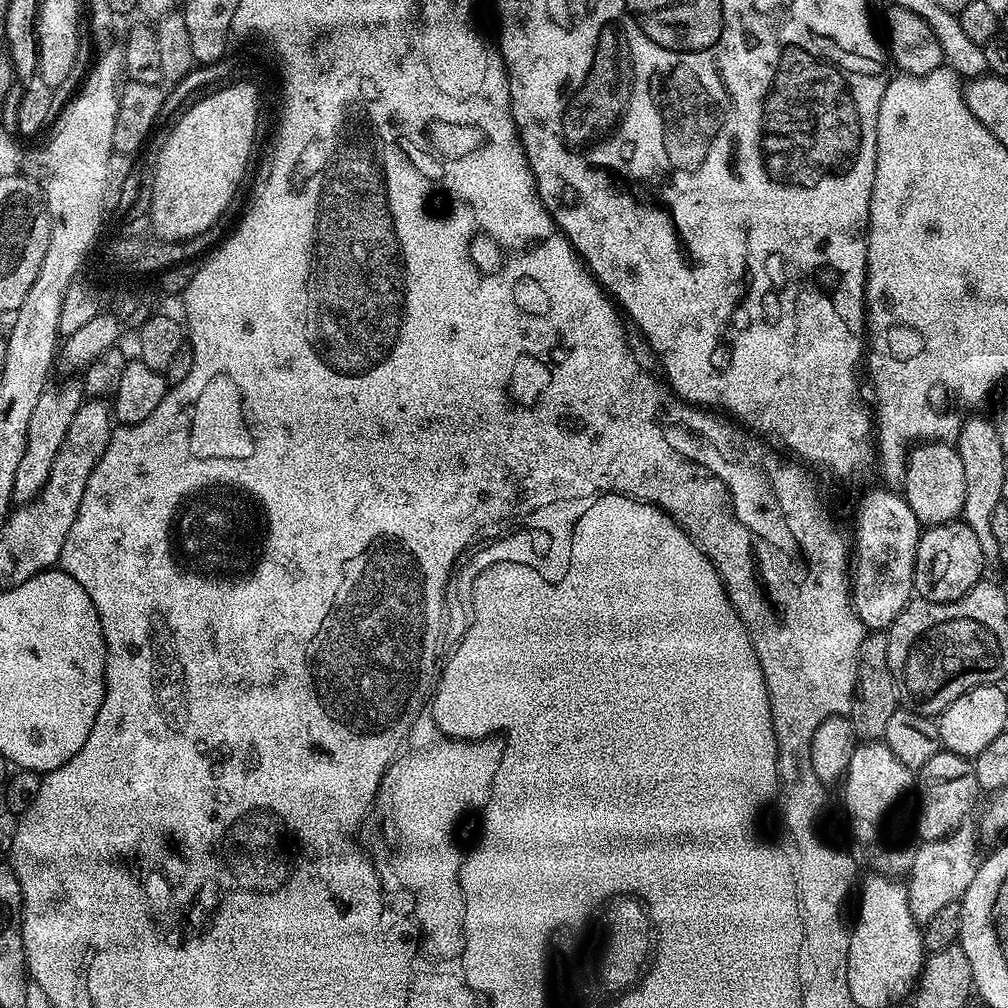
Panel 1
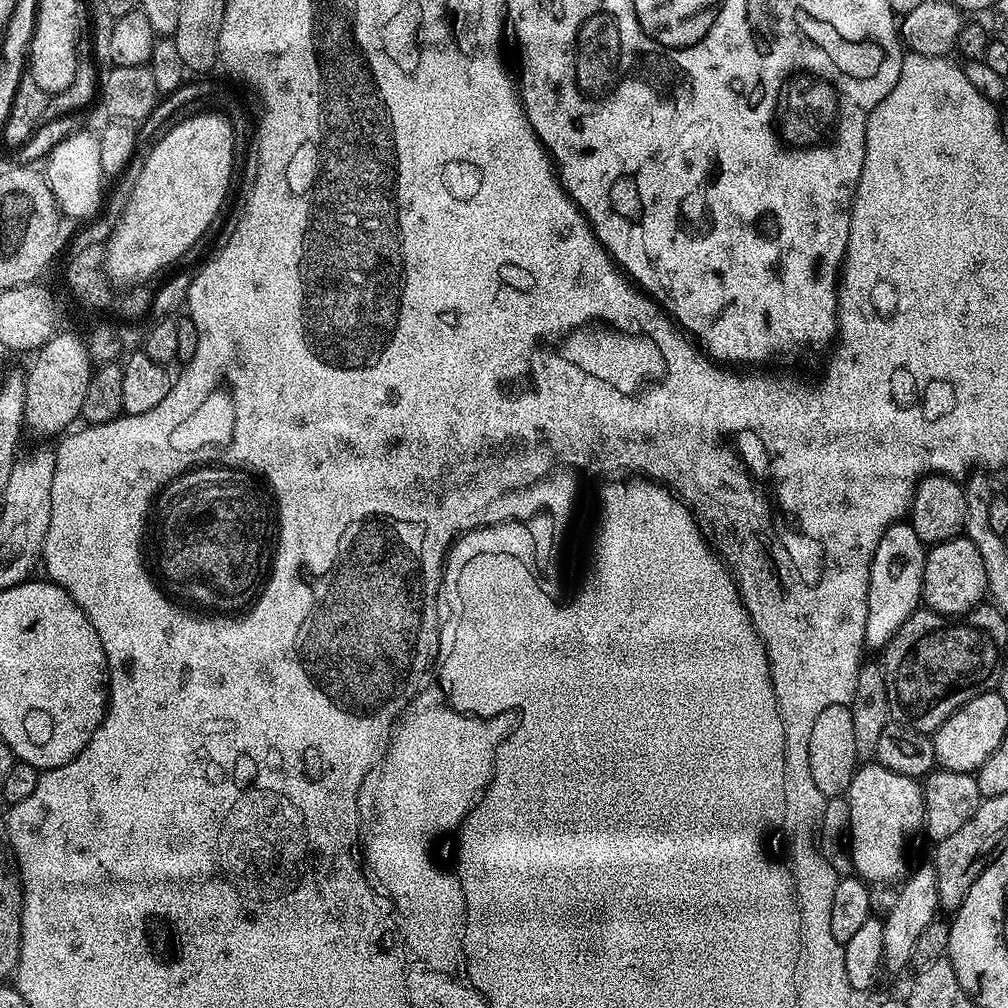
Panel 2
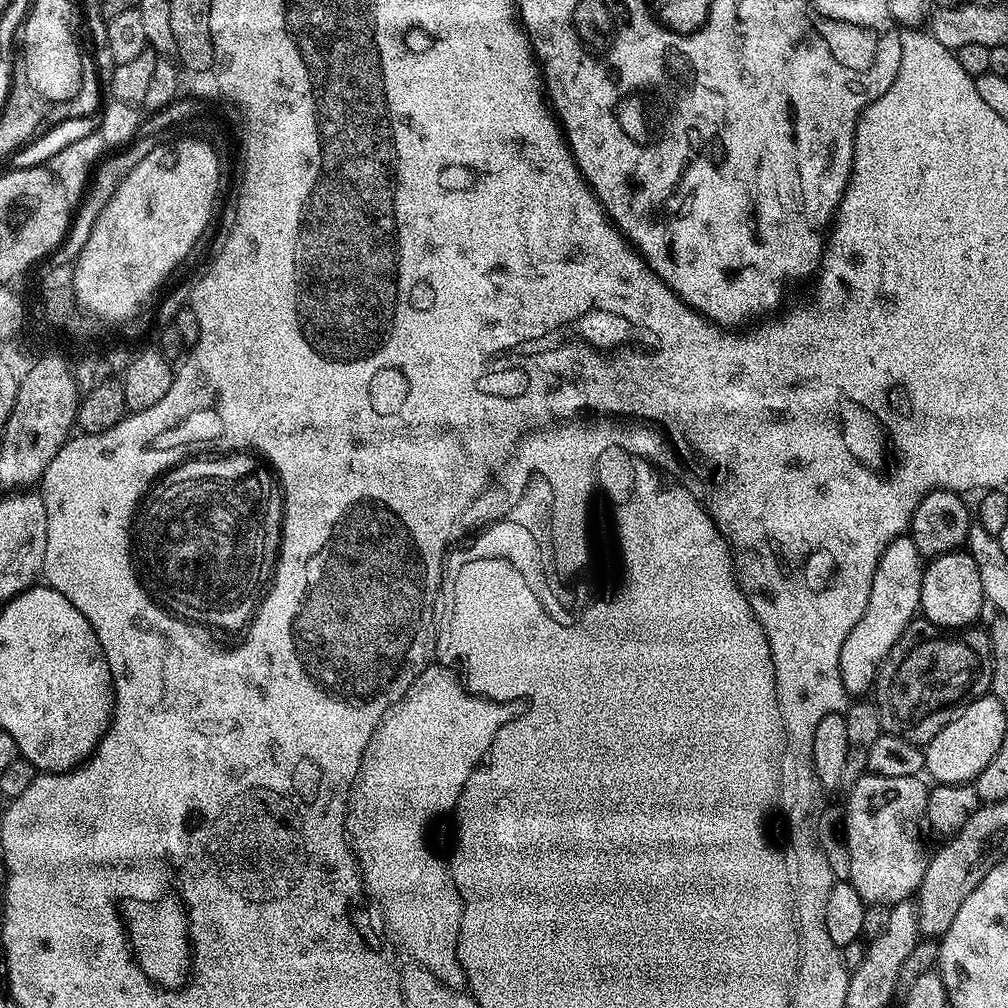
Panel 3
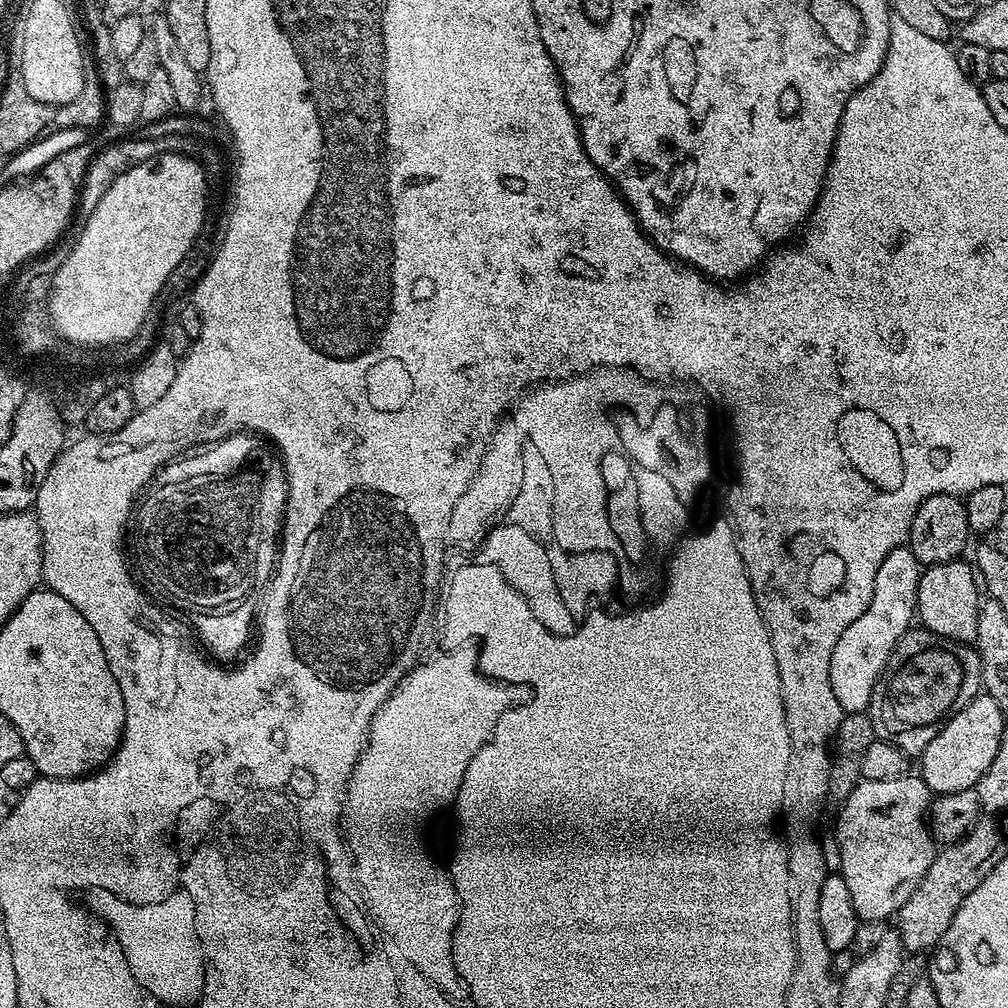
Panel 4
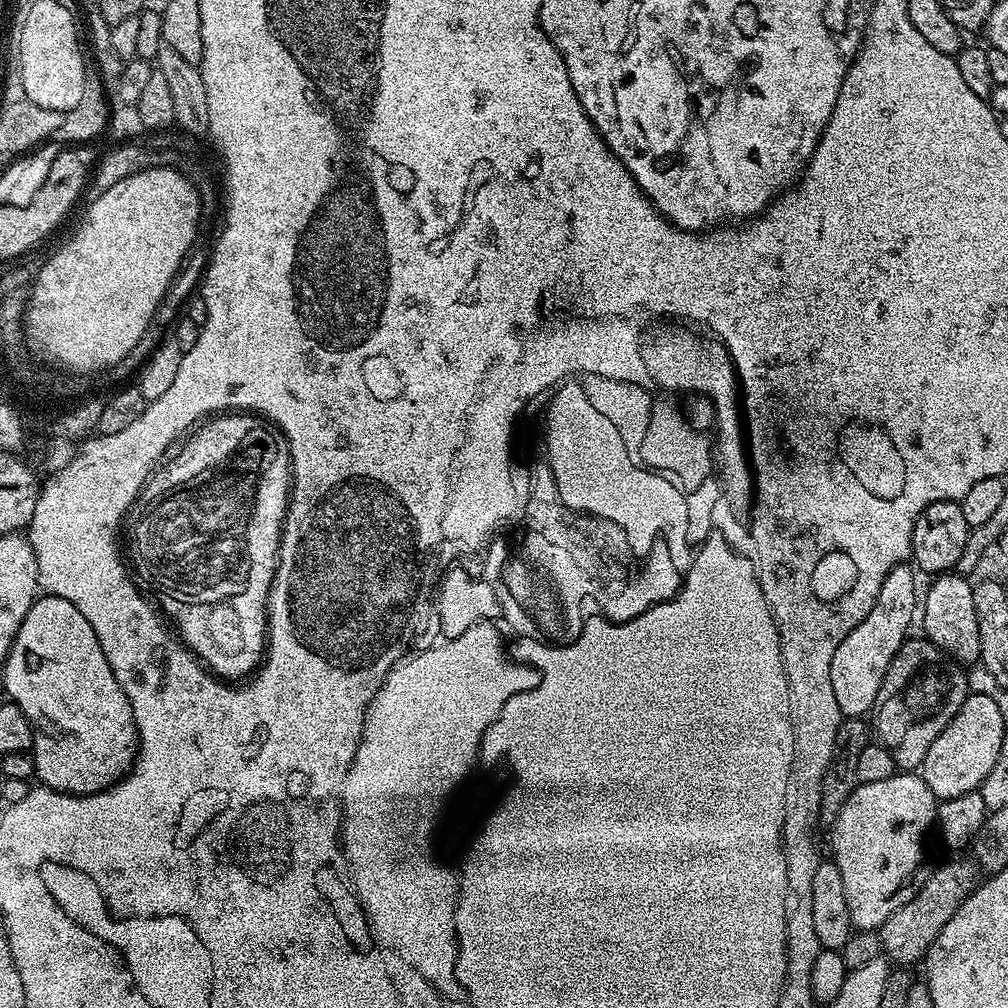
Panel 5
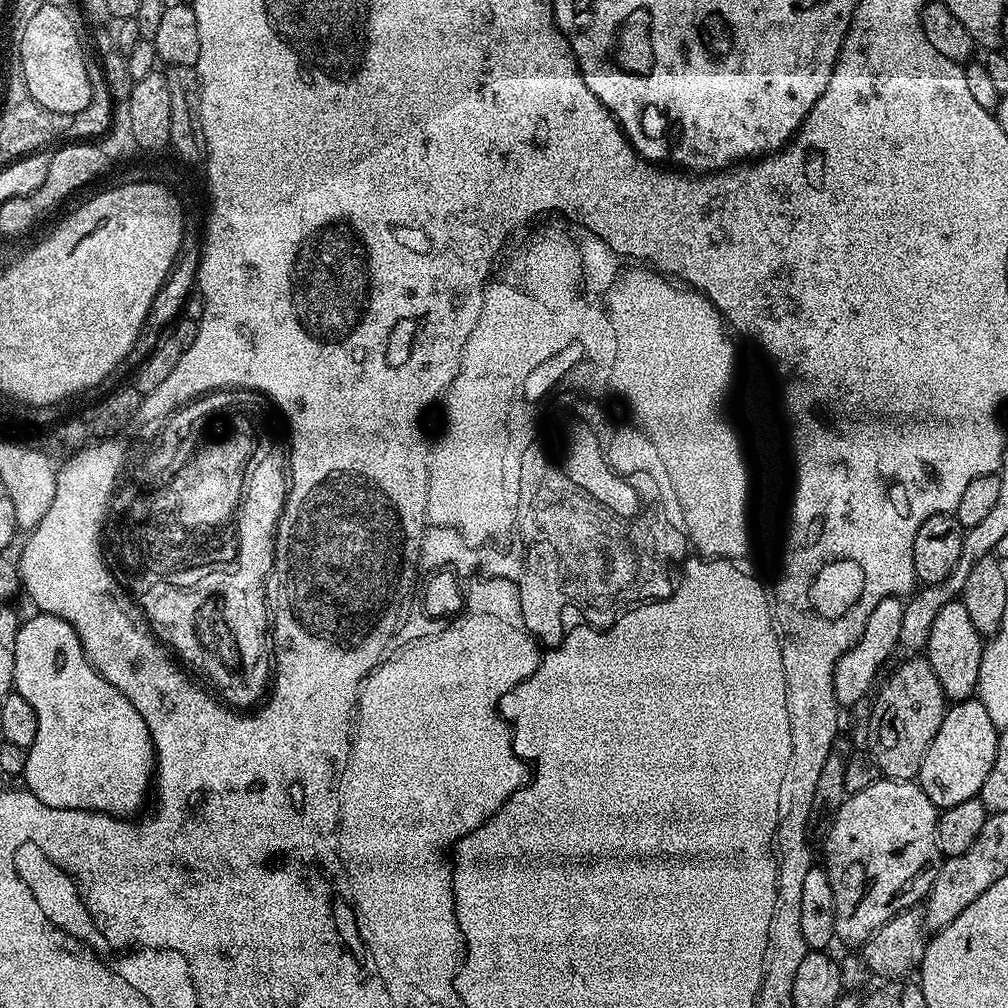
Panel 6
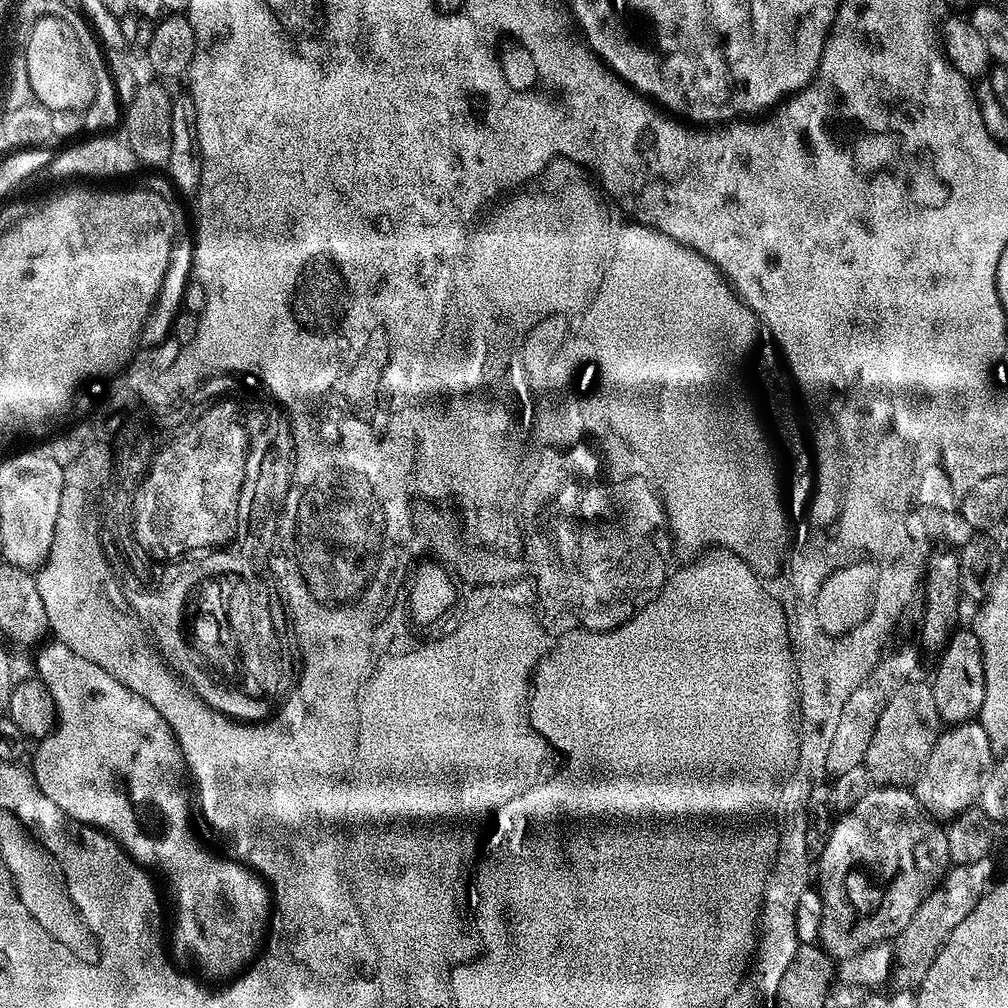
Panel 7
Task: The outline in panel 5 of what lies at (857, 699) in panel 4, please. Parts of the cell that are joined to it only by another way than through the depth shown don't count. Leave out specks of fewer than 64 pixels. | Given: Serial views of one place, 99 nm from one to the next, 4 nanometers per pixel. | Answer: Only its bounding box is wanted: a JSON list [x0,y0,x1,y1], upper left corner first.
[830,563,918,718]

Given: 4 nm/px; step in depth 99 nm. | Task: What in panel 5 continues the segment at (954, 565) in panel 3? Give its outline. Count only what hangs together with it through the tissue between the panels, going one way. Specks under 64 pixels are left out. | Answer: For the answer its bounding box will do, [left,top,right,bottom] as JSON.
[922,574,980,665]

